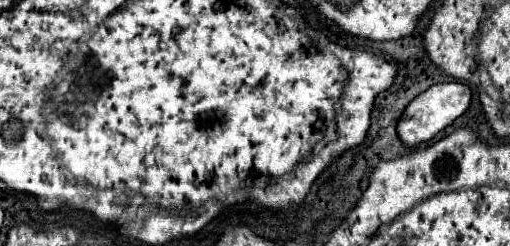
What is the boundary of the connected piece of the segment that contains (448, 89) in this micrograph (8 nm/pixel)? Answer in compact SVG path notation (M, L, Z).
M451 81L451 83L437 83L433 87L429 87L427 91L423 91L419 97L415 97L409 107L403 113L403 119L397 125L397 133L401 137L401 141L409 147L415 147L423 141L429 141L431 137L435 137L439 131L443 131L445 127L449 127L459 115L463 115L469 105L471 105L471 87L459 81Z

